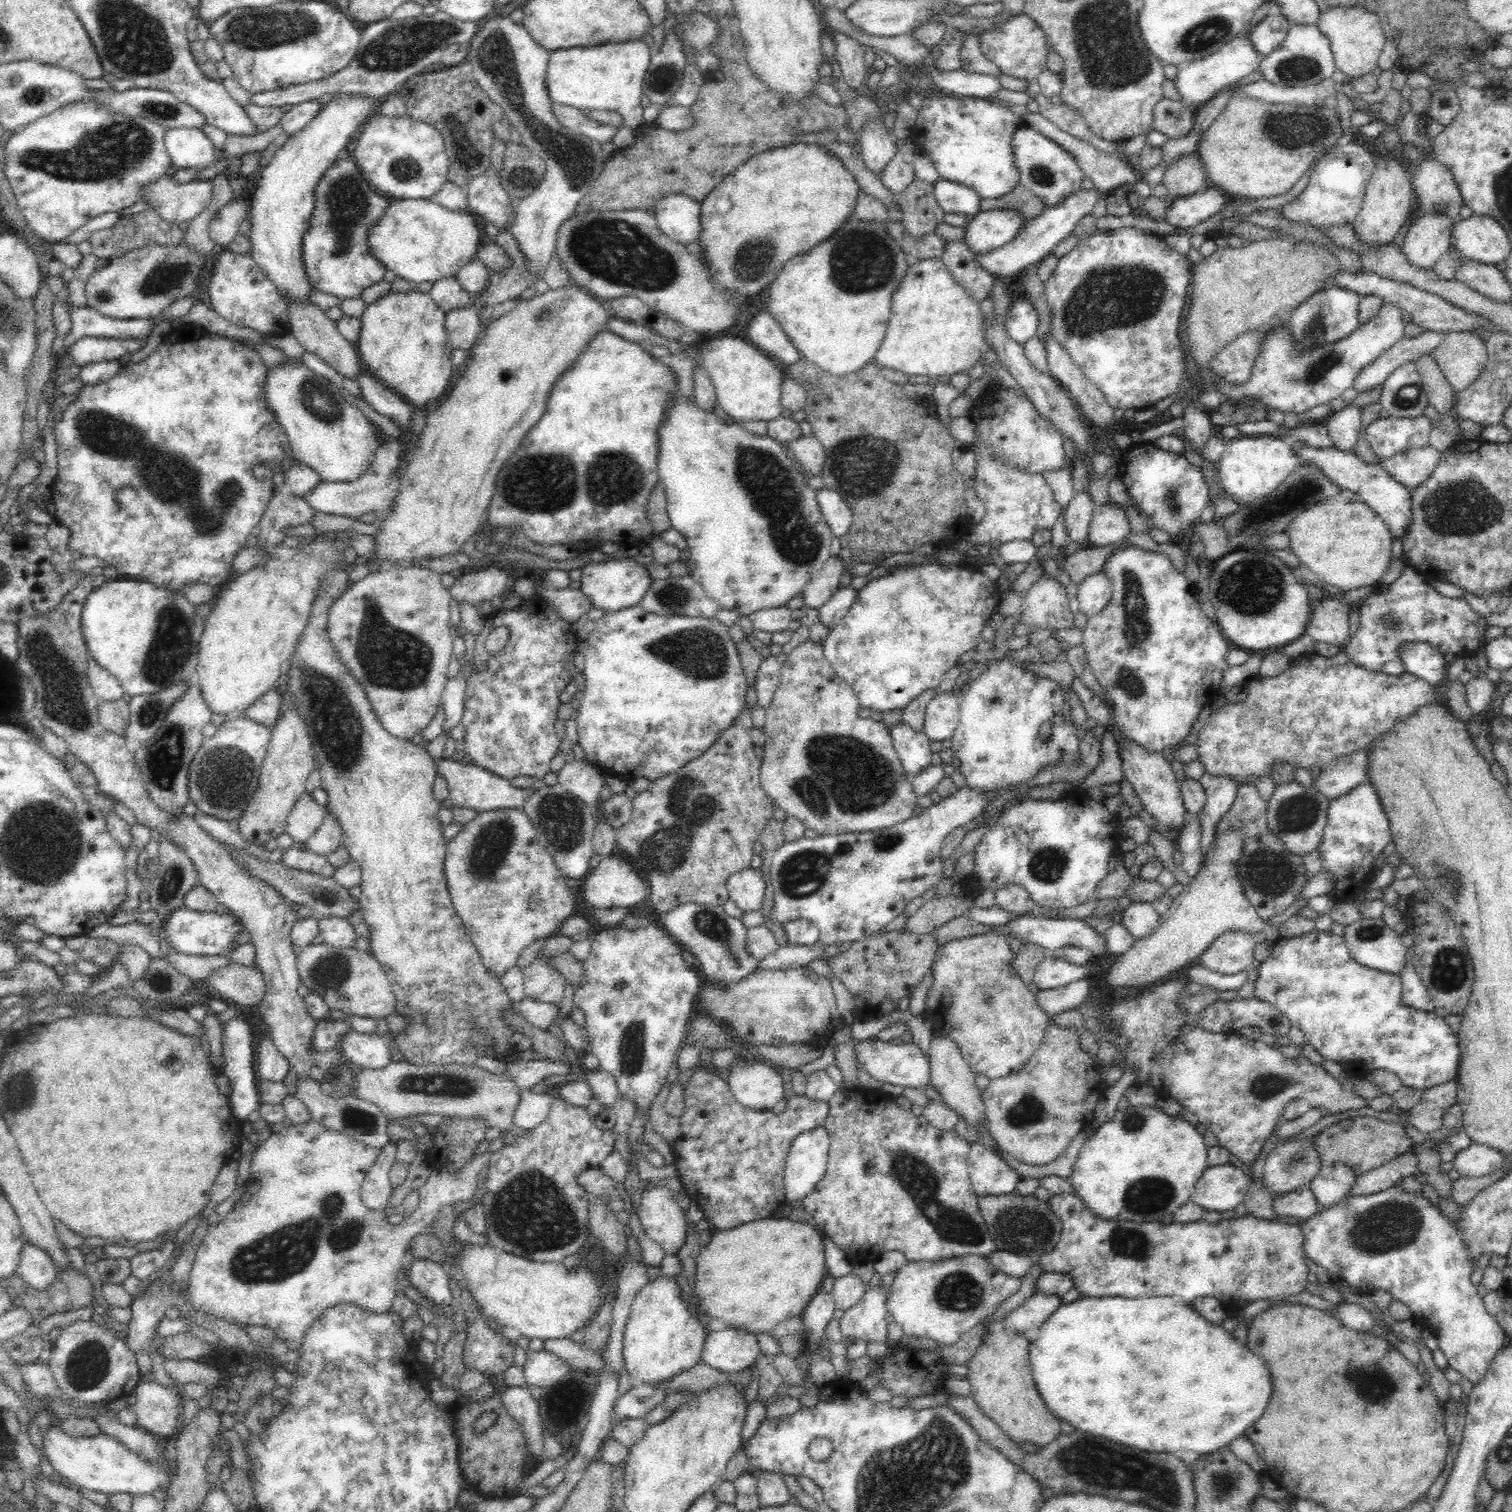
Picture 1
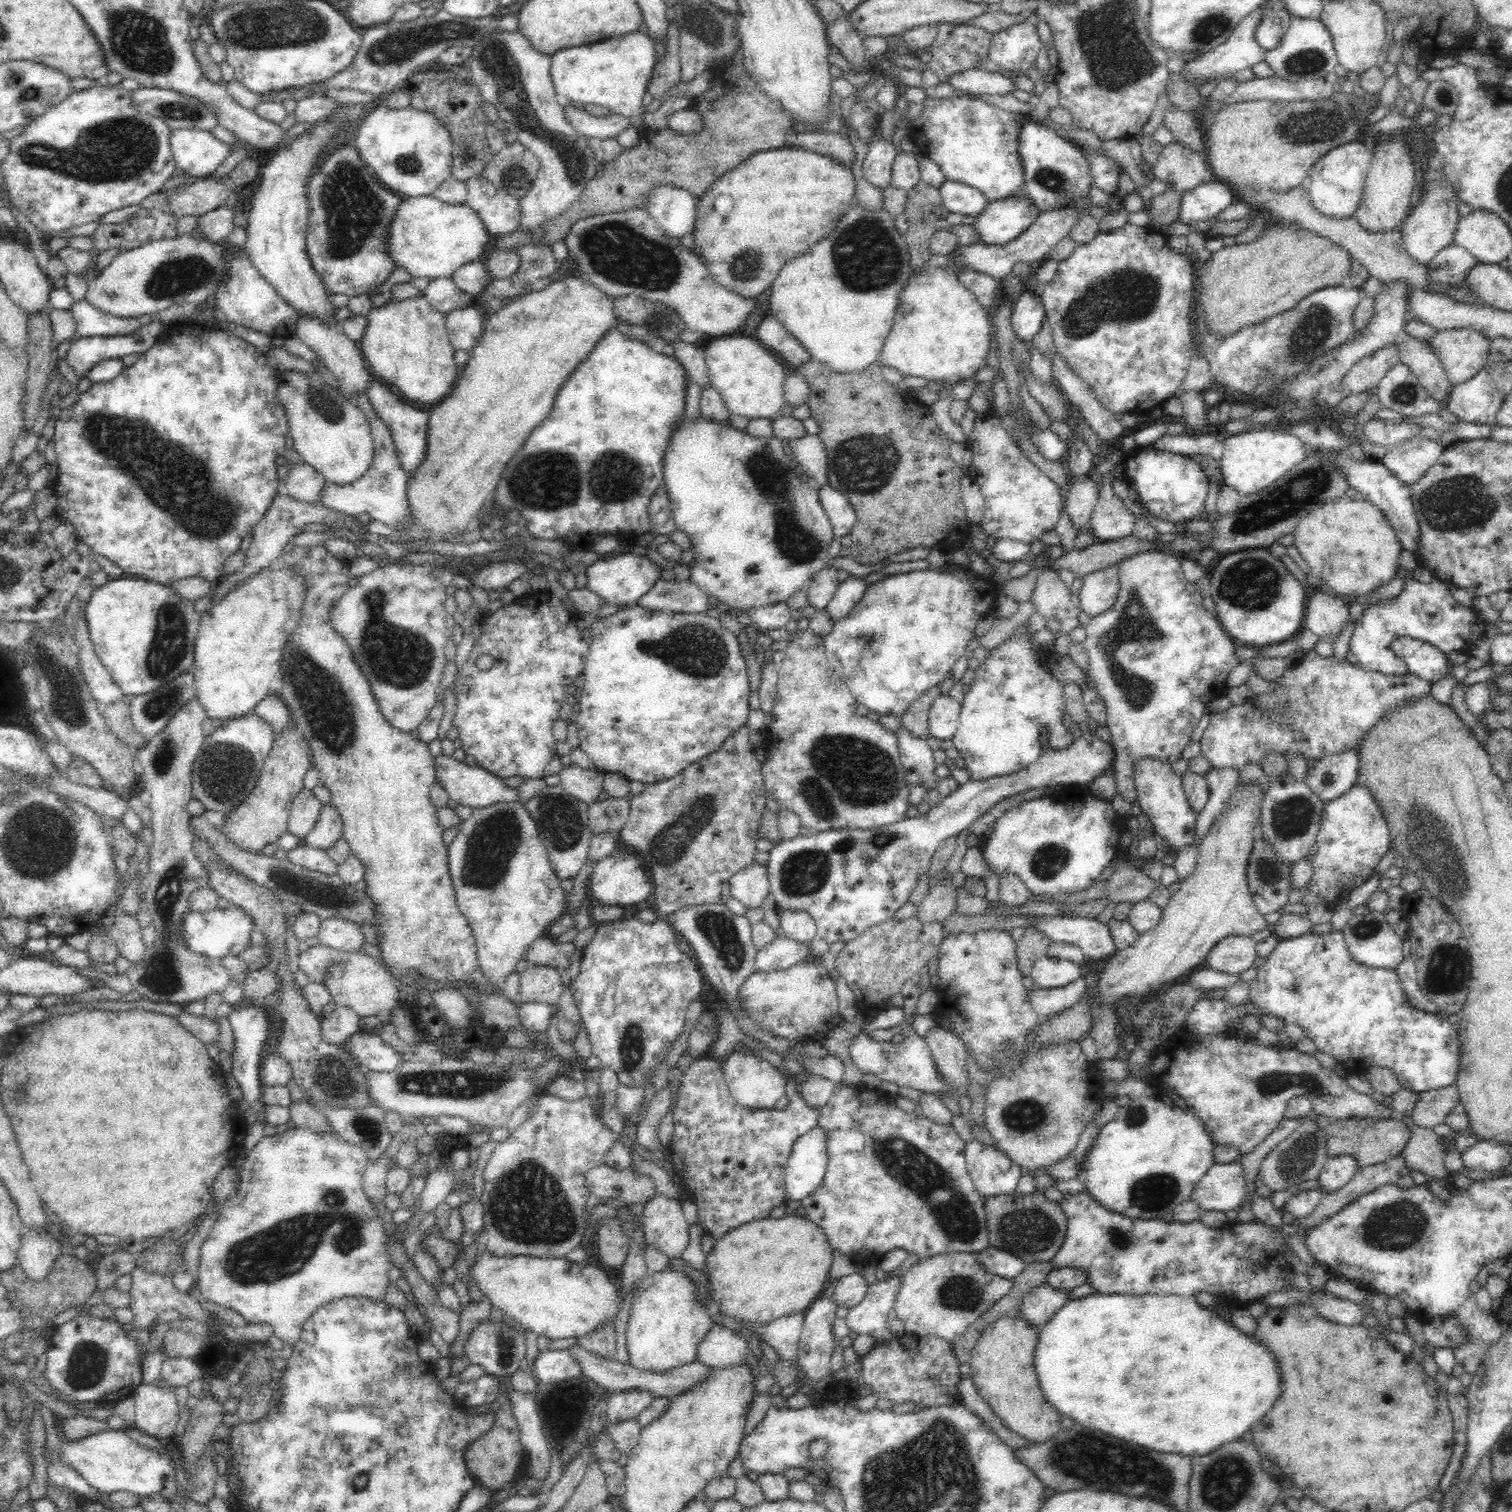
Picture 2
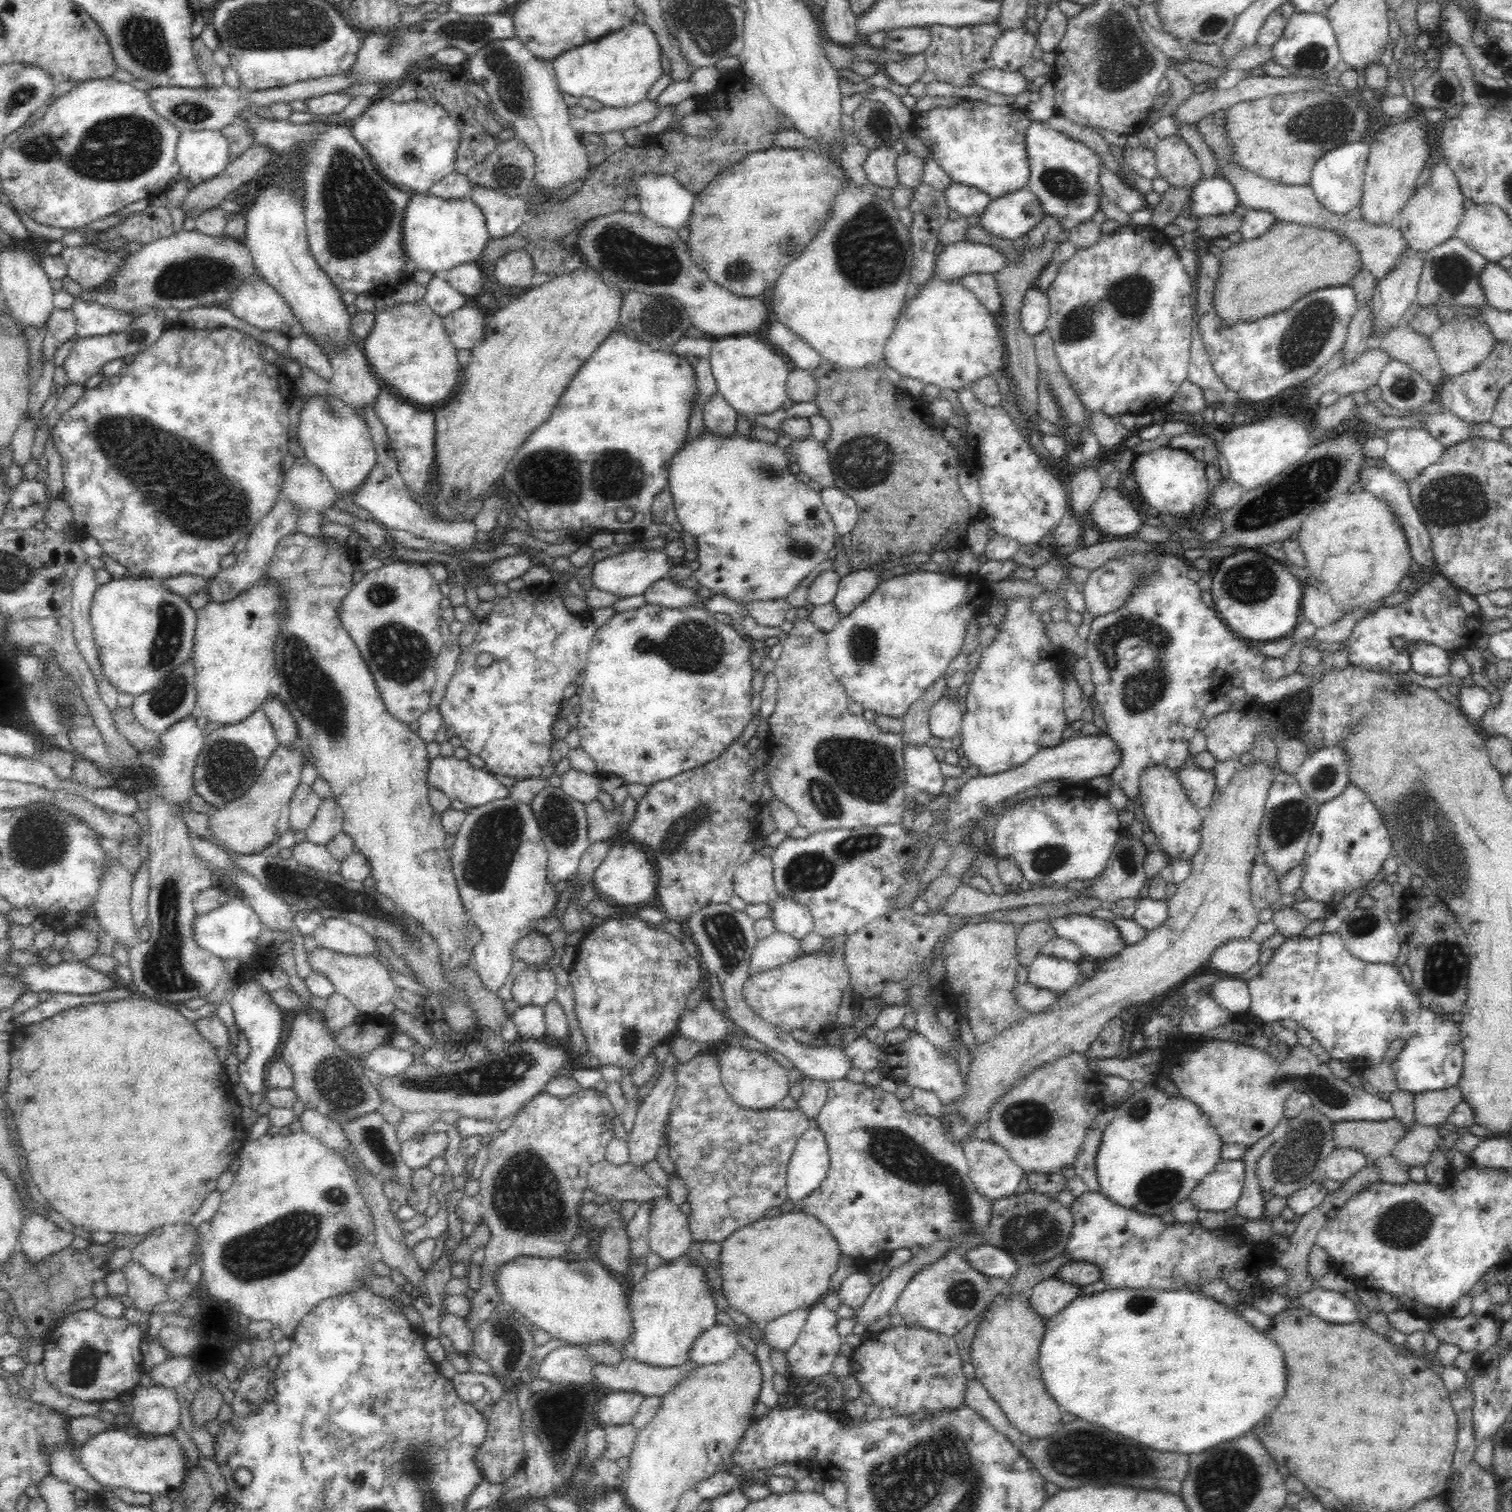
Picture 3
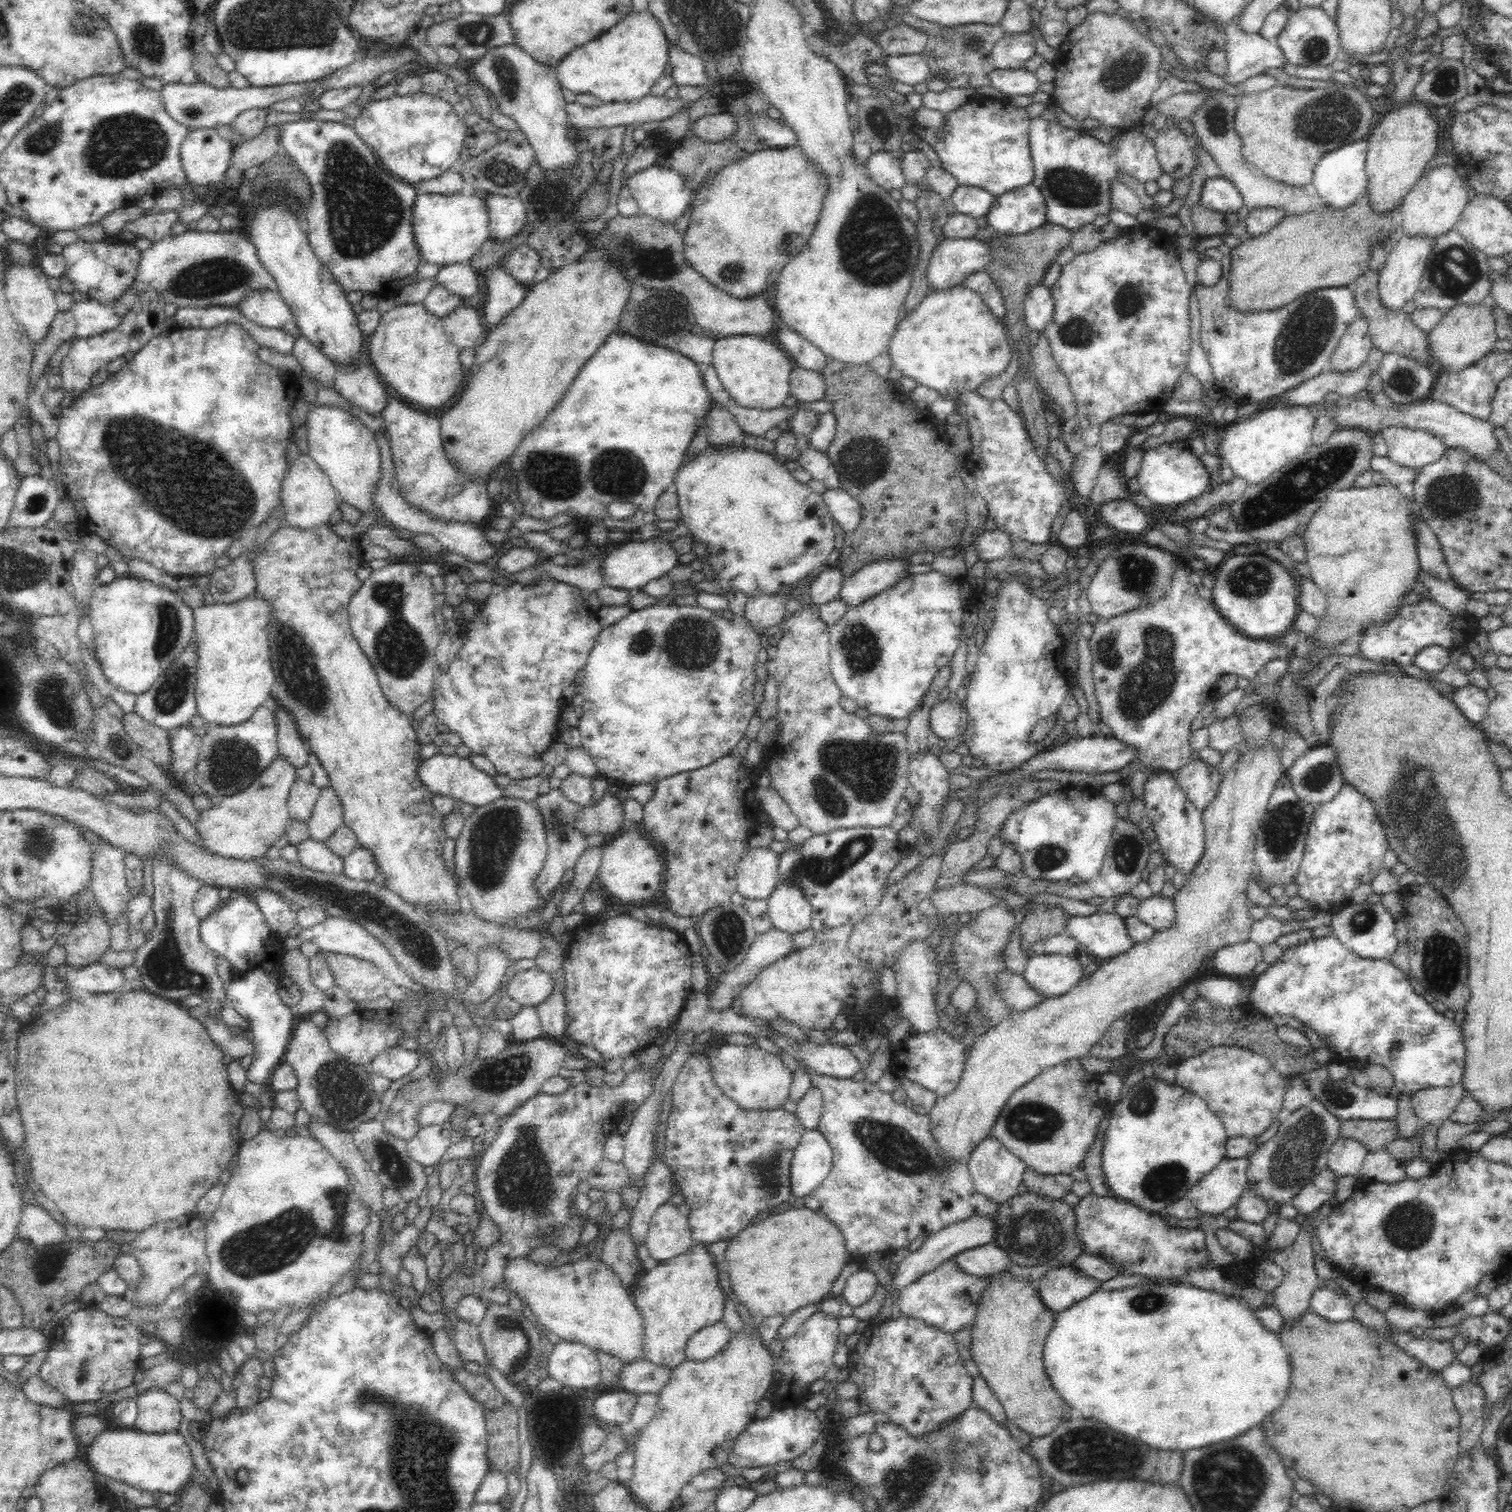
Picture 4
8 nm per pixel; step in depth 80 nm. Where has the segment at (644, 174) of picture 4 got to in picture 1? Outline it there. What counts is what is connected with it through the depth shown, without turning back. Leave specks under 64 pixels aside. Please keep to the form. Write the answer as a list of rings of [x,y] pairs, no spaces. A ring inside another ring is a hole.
[[[668,195],[662,197],[659,203],[653,209],[659,229],[684,246],[688,246],[693,242],[698,244],[701,233],[701,204],[686,195]]]

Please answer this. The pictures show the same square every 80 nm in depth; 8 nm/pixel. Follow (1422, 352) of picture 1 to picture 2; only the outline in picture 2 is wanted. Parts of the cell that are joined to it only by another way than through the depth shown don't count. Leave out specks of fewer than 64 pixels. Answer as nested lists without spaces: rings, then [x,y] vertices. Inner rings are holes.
[[[1392,343],[1378,349],[1373,355],[1359,360],[1343,376],[1341,388],[1348,388],[1352,393],[1359,393],[1376,389],[1386,372],[1401,362],[1399,343]]]

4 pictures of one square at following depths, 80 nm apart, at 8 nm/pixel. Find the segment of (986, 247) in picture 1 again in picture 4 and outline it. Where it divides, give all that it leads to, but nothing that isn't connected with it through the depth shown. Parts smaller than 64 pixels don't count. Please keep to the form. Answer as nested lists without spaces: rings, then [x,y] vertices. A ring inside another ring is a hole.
[[[1032,183],[1000,195],[984,215],[991,231],[1008,235],[1027,233],[1047,224],[1044,197]]]

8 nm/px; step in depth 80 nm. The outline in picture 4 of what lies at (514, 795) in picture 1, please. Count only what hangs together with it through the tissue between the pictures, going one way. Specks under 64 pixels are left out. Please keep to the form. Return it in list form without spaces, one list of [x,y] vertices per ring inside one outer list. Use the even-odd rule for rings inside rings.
[[[439,752],[431,758],[424,759],[419,766],[418,777],[431,793],[451,796],[476,807],[484,806],[493,800],[504,797],[504,789],[496,784],[494,776],[489,776],[485,771],[478,770],[470,763],[468,757],[463,758],[456,754],[448,756]]]

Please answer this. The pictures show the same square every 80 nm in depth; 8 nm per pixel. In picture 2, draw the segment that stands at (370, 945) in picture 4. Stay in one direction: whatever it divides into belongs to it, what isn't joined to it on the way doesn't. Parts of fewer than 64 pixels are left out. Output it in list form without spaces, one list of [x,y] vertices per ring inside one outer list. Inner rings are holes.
[[[336,917],[323,919],[317,937],[323,945],[348,952],[358,951],[365,941],[357,923]]]

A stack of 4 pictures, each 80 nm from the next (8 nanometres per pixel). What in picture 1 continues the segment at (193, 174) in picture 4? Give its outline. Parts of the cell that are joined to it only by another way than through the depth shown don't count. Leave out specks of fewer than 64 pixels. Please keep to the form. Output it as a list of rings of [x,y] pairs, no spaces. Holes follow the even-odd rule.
[[[168,128],[164,142],[175,170],[182,168],[205,169],[224,158],[221,148],[199,128]]]

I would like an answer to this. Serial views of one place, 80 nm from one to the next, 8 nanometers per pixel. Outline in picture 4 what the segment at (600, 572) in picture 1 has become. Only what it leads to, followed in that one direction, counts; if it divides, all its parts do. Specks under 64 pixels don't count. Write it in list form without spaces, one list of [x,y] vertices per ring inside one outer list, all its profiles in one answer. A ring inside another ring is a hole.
[[[644,540],[644,542],[629,542],[612,550],[603,560],[603,587],[618,588],[630,592],[643,590],[648,582],[667,576],[672,568],[676,568],[679,555],[668,542],[662,540]]]

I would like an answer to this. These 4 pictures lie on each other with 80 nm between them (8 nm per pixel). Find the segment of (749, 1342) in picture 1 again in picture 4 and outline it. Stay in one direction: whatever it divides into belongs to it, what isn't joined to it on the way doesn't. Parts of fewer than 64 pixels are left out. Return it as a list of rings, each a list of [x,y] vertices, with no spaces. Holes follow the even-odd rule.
[[[722,1320],[701,1328],[688,1339],[685,1360],[700,1362],[713,1359],[723,1351],[724,1347],[727,1347],[731,1336],[728,1325]]]

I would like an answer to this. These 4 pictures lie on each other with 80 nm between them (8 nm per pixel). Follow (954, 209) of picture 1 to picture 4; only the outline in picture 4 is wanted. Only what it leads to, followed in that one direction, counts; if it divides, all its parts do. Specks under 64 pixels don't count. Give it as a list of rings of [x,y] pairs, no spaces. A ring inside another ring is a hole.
[[[958,184],[948,201],[952,202],[956,212],[976,219],[990,210],[995,199],[994,195],[980,187]]]

